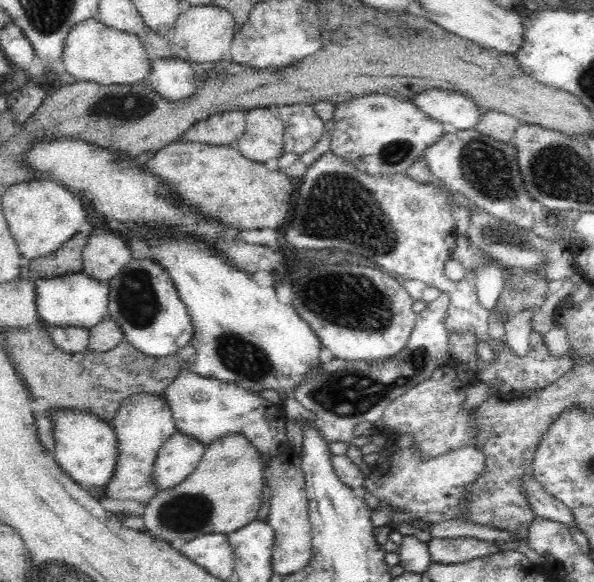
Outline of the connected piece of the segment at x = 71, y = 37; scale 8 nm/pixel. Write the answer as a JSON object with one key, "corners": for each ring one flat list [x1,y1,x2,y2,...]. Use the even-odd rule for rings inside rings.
{"corners":[[98,18,85,19,81,23,71,28,67,33,65,45,63,45,63,55,60,64,75,77,76,81,91,81,101,85,139,85,147,82,151,71,151,61,145,48,143,48,142,36,111,29,103,25]]}

